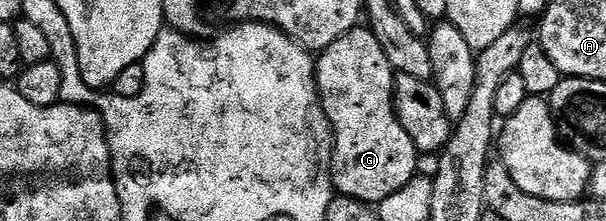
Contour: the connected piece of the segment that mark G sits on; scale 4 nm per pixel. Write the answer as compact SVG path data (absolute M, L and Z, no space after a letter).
M356 28L330 48L318 55L315 64L315 82L319 85L319 102L335 134L335 151L331 157L331 182L342 197L356 198L368 204L385 201L393 192L405 188L409 180L417 177L415 170L421 161L409 132L401 128L401 120L395 115L395 69L389 64L389 56L377 44L370 28Z

